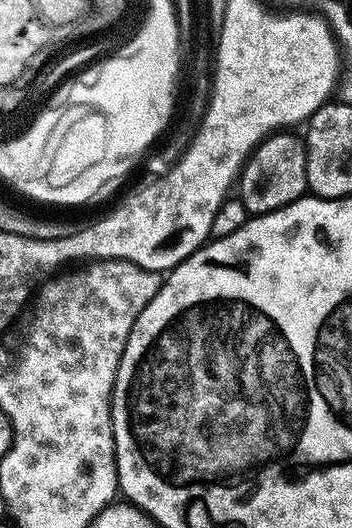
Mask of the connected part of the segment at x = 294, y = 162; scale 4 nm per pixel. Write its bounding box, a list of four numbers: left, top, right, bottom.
[239,130,309,216]

